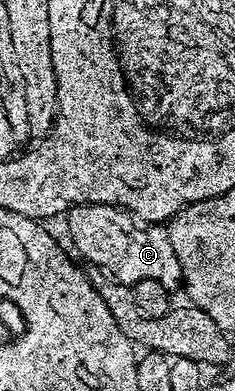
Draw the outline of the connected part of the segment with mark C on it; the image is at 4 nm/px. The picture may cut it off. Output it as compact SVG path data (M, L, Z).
M75 204L65 213L67 220L67 236L73 247L79 251L80 261L88 260L99 272L104 272L108 281L116 284L132 285L137 282L161 282L169 290L178 289L183 282L181 264L177 262L177 254L173 254L173 244L167 237L167 229L163 226L144 226L130 211L109 204Z

